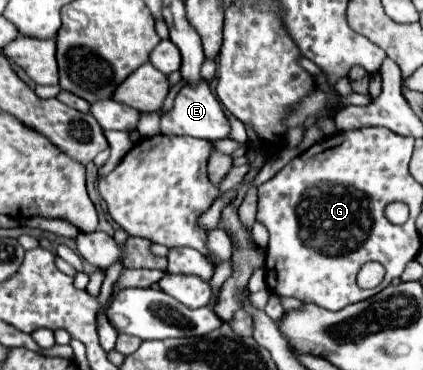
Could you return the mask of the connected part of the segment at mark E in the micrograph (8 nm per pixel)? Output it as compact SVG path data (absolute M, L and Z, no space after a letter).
M206 80L200 82L200 86L182 86L178 92L174 106L170 112L162 114L160 122L160 132L162 134L174 134L174 136L194 136L194 138L204 138L204 140L216 140L224 138L230 134L230 122L228 116L220 104L220 100L212 94L210 86Z

